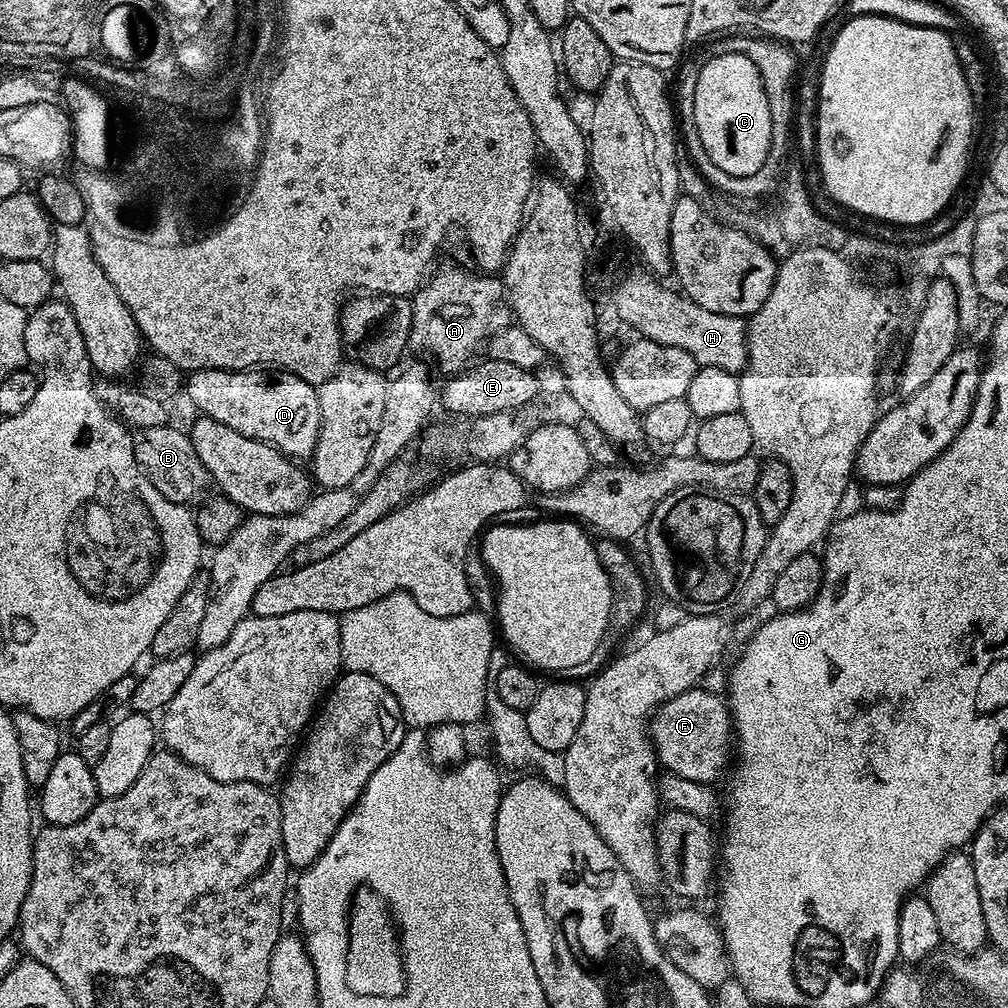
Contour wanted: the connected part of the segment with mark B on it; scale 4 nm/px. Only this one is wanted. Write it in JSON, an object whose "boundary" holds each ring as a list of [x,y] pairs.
{"boundary":[[[167,423],[135,429],[132,436],[134,458],[146,474],[146,478],[150,478],[154,490],[162,494],[162,498],[170,498],[170,502],[175,504],[192,506],[205,495],[203,492],[210,488],[210,477],[206,466],[202,466],[202,458],[194,454],[191,435],[187,431],[179,432],[172,427],[171,423]]]}

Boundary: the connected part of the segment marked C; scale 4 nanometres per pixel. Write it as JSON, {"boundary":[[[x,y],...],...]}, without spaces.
{"boundary":[[[745,53],[718,54],[703,61],[700,73],[695,73],[694,86],[694,126],[698,130],[698,138],[717,172],[725,172],[731,176],[753,176],[760,171],[766,162],[768,151],[772,145],[772,126],[774,111],[769,107],[766,93],[762,86],[762,77],[758,67]]]}

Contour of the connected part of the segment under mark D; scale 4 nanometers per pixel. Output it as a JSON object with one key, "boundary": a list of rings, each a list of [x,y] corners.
{"boundary":[[[207,368],[191,373],[186,388],[187,384],[195,411],[230,426],[230,430],[273,444],[279,452],[293,458],[311,457],[316,449],[320,394],[302,378],[279,370],[227,372],[225,368]]]}

